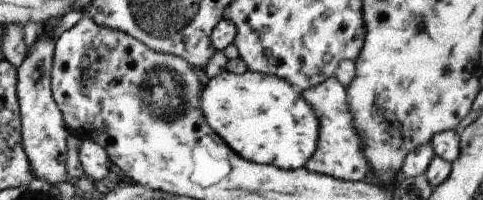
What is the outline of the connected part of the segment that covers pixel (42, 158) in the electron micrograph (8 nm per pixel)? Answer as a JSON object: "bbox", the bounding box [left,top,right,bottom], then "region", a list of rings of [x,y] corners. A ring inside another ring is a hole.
{"bbox":[16,16,71,184],"region":[[[61,16],[49,18],[45,23],[40,24],[44,32],[39,30],[40,34],[38,33],[31,47],[28,47],[25,59],[18,67],[18,82],[16,85],[22,123],[22,146],[30,161],[31,173],[36,178],[45,180],[50,184],[67,182],[70,179],[66,163],[68,140],[71,133],[66,127],[61,110],[52,96],[50,80],[54,47],[57,41],[52,32],[60,23],[61,18]]]}

